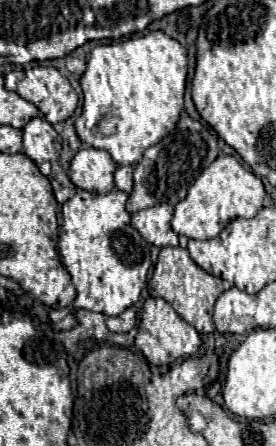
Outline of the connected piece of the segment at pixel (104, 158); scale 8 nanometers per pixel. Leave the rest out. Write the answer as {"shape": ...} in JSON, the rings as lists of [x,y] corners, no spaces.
{"shape":[[[80,149],[74,159],[70,161],[68,177],[70,181],[84,191],[104,195],[106,191],[114,189],[114,171],[116,163],[106,151],[100,149]]]}

